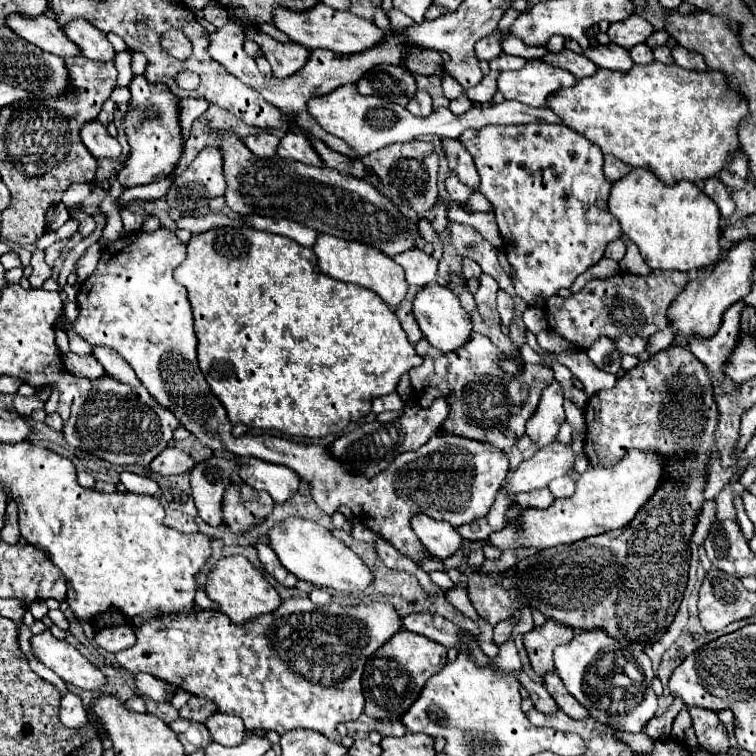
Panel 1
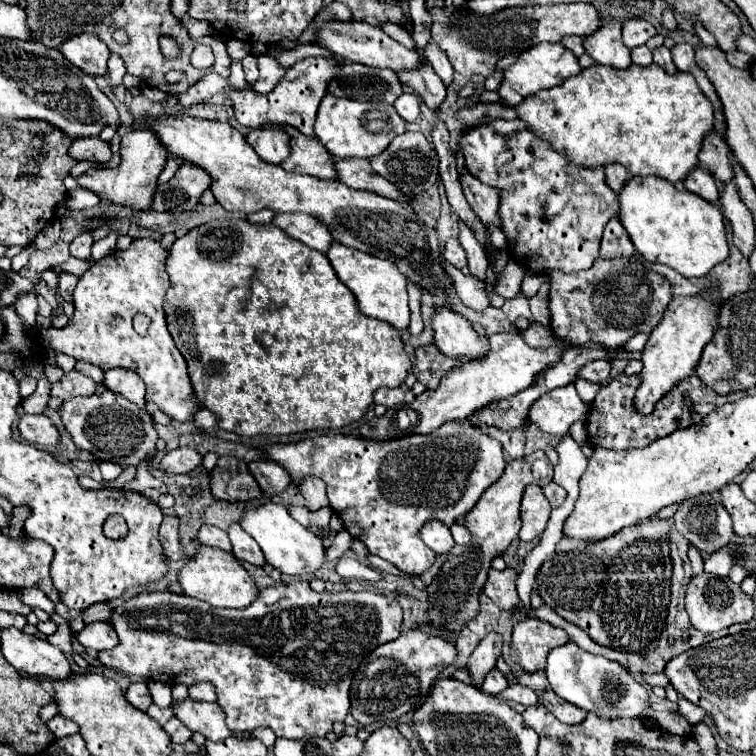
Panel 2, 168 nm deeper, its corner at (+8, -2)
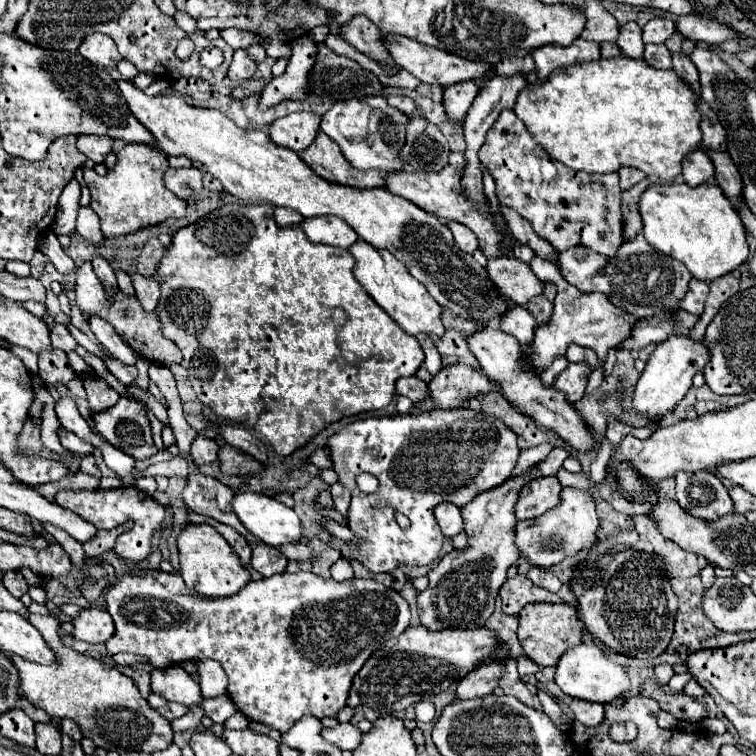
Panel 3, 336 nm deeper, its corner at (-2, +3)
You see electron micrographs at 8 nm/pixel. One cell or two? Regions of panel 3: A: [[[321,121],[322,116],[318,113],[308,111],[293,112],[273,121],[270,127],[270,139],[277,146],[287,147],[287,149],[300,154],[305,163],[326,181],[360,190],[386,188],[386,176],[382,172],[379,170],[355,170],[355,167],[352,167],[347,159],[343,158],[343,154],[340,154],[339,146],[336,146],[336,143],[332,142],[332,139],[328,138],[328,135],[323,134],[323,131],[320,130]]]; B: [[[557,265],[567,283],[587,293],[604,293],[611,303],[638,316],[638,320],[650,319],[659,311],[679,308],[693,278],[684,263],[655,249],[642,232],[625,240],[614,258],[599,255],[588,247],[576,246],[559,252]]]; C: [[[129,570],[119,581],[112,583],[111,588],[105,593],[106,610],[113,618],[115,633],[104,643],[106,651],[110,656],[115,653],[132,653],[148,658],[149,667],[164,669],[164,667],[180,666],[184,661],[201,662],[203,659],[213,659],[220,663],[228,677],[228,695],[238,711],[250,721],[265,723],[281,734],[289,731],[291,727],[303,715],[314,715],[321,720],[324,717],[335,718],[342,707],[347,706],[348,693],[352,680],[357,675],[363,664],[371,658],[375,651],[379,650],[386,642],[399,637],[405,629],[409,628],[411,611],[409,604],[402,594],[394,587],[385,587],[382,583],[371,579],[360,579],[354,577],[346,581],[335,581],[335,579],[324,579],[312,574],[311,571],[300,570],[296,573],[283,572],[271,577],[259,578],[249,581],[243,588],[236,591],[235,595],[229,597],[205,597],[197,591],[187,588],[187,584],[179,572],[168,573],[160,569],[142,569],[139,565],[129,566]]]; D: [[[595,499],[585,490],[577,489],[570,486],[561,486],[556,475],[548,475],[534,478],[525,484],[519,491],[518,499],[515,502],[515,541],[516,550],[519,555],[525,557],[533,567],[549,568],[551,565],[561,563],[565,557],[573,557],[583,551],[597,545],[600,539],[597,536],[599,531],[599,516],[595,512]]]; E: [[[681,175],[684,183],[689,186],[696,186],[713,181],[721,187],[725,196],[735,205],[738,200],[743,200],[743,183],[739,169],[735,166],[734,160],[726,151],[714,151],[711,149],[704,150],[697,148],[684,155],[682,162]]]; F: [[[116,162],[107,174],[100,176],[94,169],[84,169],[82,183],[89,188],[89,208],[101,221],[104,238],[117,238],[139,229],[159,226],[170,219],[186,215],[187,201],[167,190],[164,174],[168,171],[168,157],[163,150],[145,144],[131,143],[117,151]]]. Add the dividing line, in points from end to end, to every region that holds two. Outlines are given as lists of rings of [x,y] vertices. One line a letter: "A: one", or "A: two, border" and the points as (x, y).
A: two, border (319, 129), (312, 141), (300, 154)
B: one
C: one
D: two, border (562, 487), (556, 505), (543, 514), (517, 522)
E: two, border (705, 150), (705, 154), (710, 159), (714, 169), (712, 179)
F: one

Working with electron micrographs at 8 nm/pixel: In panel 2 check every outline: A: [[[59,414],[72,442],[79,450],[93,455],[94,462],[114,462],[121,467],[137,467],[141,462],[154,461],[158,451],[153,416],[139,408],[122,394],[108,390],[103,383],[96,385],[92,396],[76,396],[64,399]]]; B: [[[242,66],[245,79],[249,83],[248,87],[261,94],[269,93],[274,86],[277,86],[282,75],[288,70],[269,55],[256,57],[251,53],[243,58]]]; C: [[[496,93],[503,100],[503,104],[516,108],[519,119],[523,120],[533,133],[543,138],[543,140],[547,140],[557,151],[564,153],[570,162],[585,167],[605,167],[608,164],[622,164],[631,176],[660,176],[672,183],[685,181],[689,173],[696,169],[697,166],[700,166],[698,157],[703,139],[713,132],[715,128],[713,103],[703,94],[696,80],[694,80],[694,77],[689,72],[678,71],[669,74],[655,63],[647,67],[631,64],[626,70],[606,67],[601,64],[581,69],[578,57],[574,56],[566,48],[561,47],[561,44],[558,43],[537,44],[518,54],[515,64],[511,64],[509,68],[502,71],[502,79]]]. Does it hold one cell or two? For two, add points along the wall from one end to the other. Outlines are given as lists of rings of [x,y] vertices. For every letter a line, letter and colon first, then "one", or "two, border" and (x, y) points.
A: one
B: two, border (256, 57), (259, 75), (252, 86)
C: two, border (581, 71), (565, 79), (559, 85), (546, 87), (525, 97), (515, 107)

